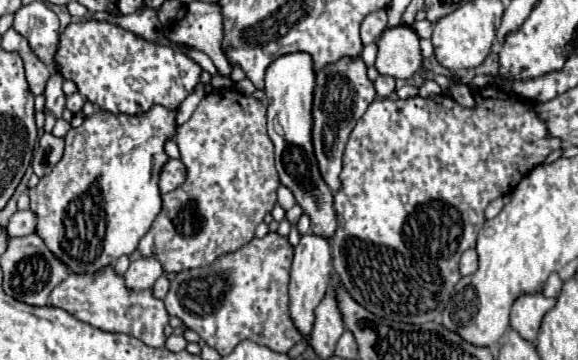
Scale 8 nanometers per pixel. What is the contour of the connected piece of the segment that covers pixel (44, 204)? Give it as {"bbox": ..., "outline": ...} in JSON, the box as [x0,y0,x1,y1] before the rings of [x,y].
{"bbox":[29,107,177,275],"outline":[[[153,107],[153,111],[149,111],[149,115],[139,115],[139,117],[131,117],[131,115],[109,115],[109,113],[95,113],[93,117],[87,117],[85,123],[77,129],[71,129],[65,135],[65,155],[63,159],[55,165],[55,169],[47,175],[41,177],[39,185],[35,189],[29,189],[29,197],[31,197],[31,211],[37,215],[37,235],[45,241],[45,245],[49,247],[49,251],[67,265],[69,273],[77,273],[77,275],[95,275],[99,269],[113,265],[119,257],[123,255],[131,255],[137,245],[139,239],[149,231],[151,223],[155,221],[155,217],[161,211],[161,193],[157,187],[157,179],[159,179],[159,171],[161,167],[167,163],[167,155],[163,151],[163,143],[173,137],[175,133],[175,115],[177,111],[165,111],[165,107]]]}

